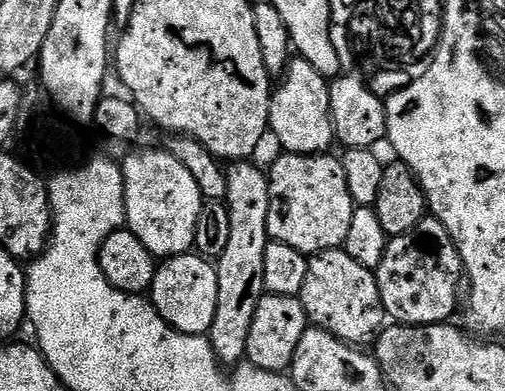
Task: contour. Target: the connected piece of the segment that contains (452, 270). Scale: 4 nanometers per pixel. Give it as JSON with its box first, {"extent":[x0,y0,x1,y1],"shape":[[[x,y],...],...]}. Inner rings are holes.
{"extent":[376,217,464,327],"shape":[[[427,217],[422,220],[416,229],[412,229],[408,235],[395,235],[387,242],[386,252],[380,261],[376,272],[378,288],[380,289],[380,301],[384,305],[387,316],[395,324],[407,327],[427,327],[437,323],[445,323],[453,320],[454,310],[458,307],[458,290],[464,287],[464,268],[462,258],[451,243],[448,229],[439,219]]]}

